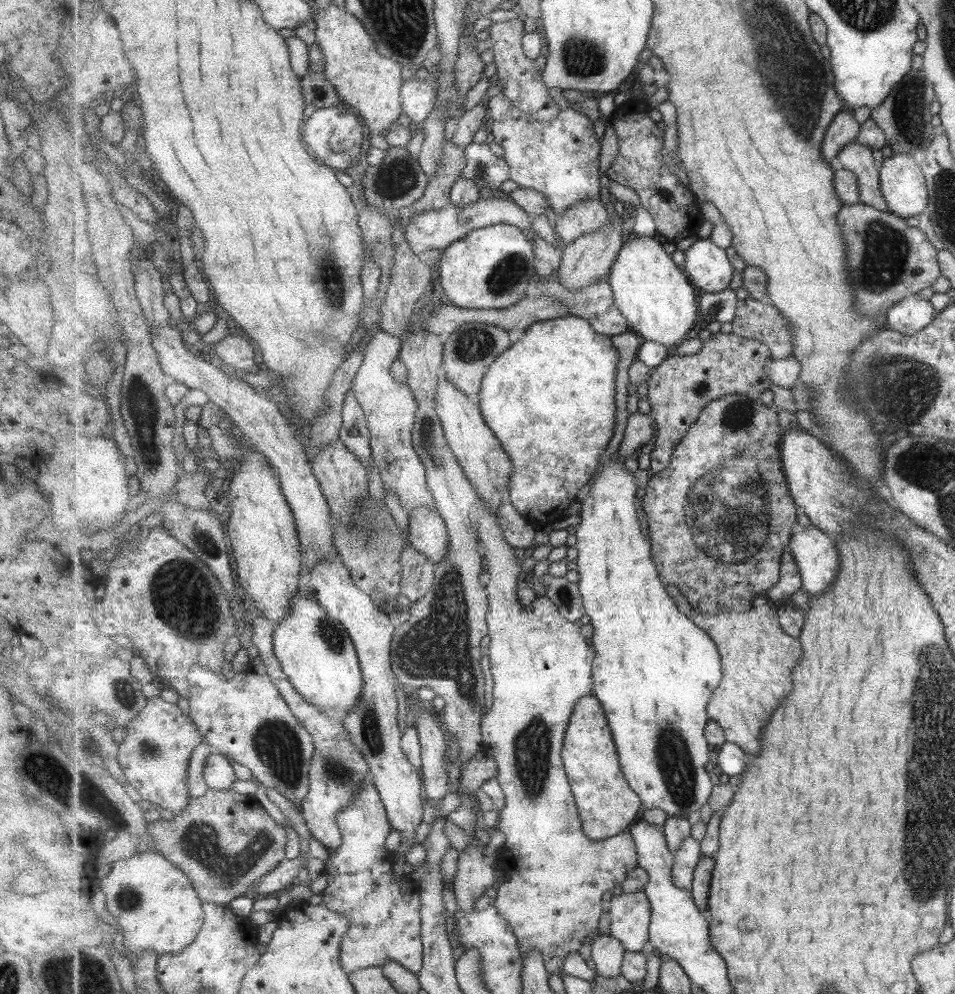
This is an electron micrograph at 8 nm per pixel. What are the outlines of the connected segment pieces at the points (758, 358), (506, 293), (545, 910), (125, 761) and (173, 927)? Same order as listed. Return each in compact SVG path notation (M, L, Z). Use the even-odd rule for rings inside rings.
M717 331L715 332L715 335L712 335L712 338L710 338L709 340L705 340L701 352L684 355L682 355L679 352L673 352L671 356L669 356L667 359L663 361L663 364L661 366L655 368L652 371L652 375L650 376L650 379L647 382L648 385L647 395L648 401L650 402L651 405L652 412L651 417L654 418L654 424L657 428L657 438L656 441L654 442L654 449L650 453L651 470L655 474L657 474L662 470L665 470L671 464L672 458L674 457L676 446L687 436L687 433L689 432L689 430L691 430L691 427L698 421L699 415L703 412L703 409L705 409L706 406L711 401L726 397L727 395L730 394L744 394L747 395L749 398L758 400L761 394L763 394L763 392L767 392L767 390L771 389L772 386L774 385L774 382L771 380L771 377L768 375L768 372L766 371L766 364L770 362L770 358L772 358L772 352L770 346L767 343L761 342L759 339L745 338L733 332L723 333Z
M502 224L473 229L465 238L443 250L439 268L443 296L447 296L455 306L468 309L506 309L516 305L525 298L529 284L536 278L537 258L534 249L535 241L518 226Z
M482 501L475 526L479 530L481 555L489 562L490 576L486 588L492 643L485 659L491 682L490 708L482 718L482 735L484 746L495 755L498 766L496 778L505 796L505 807L499 811L501 820L498 825L506 837L502 848L507 849L507 858L515 864L505 872L510 881L503 882L497 889L496 906L514 930L522 956L538 950L550 974L558 972L563 978L566 958L582 948L589 934L597 932L603 912L608 909L610 892L615 886L622 886L630 871L639 867L638 848L630 832L603 840L587 836L563 760L566 730L577 701L591 695L594 690L596 655L591 641L585 639L579 626L570 619L561 626L564 617L561 613L557 628L525 628L529 618L539 620L541 604L536 598L530 606L522 608L517 599L522 554L507 543L497 515Z
M158 696L149 698L148 705L130 722L126 731L120 744L119 760L129 780L128 784L137 790L141 799L154 802L157 808L165 808L179 816L191 800L187 779L192 754L195 747L205 740L198 731L198 726L181 712L176 703L166 702Z
M146 850L115 861L110 866L113 866L113 870L103 880L103 886L101 886L105 894L104 909L111 911L115 918L119 918L119 924L124 932L124 943L134 955L139 956L146 950L153 950L159 956L165 954L176 956L197 940L206 921L203 902L191 879L174 862L156 850Z

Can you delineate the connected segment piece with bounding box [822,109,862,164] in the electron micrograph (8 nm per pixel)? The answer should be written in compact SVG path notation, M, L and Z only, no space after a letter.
M846 109L837 115L824 138L822 157L831 164L837 164L839 153L857 140L861 127L855 119L853 110Z

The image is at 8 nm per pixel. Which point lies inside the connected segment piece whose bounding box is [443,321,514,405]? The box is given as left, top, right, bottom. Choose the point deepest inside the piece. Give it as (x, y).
(469, 352)

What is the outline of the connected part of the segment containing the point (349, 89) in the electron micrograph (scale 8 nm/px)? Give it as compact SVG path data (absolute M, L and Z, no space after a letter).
M332 4L327 10L319 11L315 19L318 22L317 43L325 55L327 81L335 87L343 103L366 122L370 135L384 137L404 112L402 66L379 53L366 26L345 7Z

